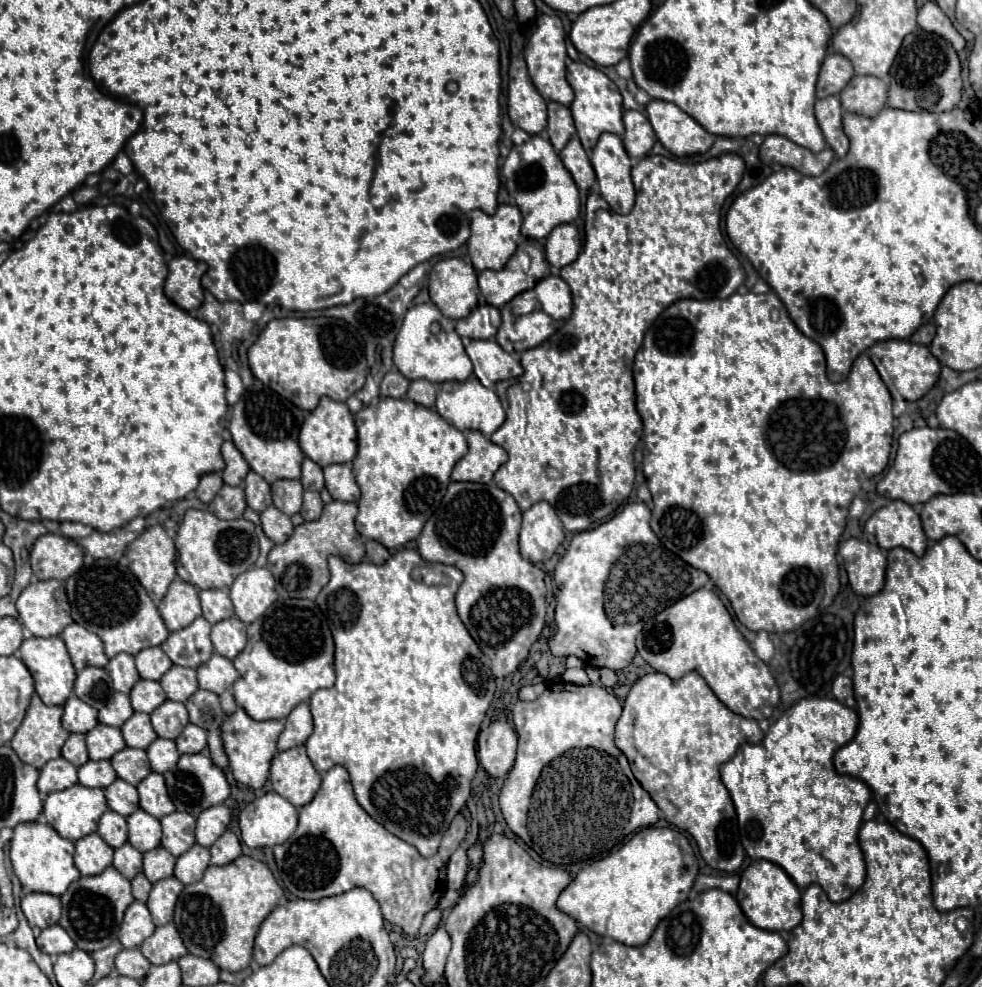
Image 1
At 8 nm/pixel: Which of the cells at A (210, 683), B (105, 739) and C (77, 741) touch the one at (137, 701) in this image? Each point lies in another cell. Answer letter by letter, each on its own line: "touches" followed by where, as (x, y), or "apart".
A: apart
B: apart
C: apart

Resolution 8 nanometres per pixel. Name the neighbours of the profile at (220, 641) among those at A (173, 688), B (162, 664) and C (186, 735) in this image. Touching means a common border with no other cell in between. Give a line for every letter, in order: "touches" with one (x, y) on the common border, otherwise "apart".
A: apart
B: apart
C: apart

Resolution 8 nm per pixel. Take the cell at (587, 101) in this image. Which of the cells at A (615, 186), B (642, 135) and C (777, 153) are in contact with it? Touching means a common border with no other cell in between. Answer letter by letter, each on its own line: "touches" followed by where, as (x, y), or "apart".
A: touches (600, 135)
B: touches (623, 123)
C: apart

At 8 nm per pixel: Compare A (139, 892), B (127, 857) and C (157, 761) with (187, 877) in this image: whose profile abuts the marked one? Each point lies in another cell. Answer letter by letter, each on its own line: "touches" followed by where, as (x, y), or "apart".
A: apart
B: apart
C: apart

